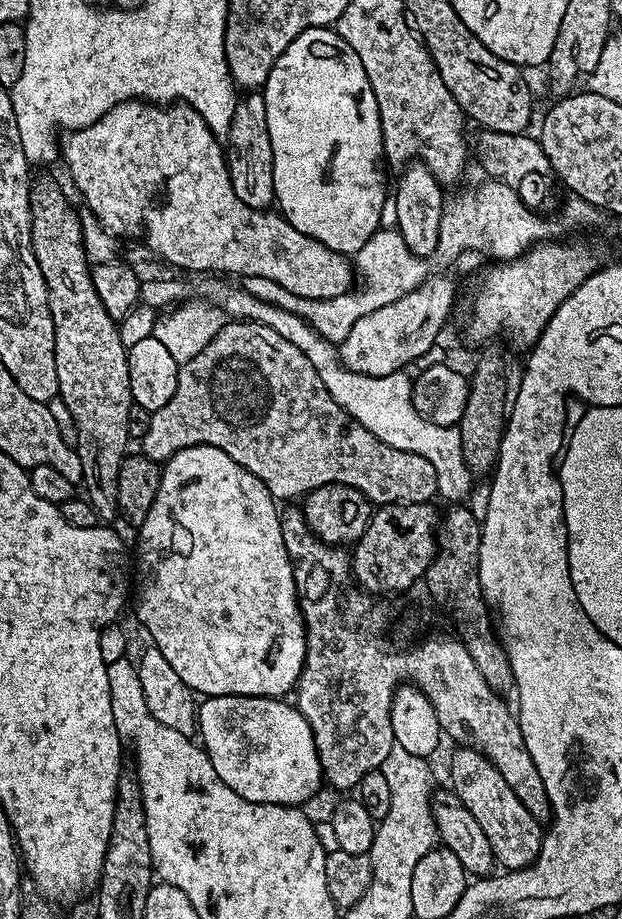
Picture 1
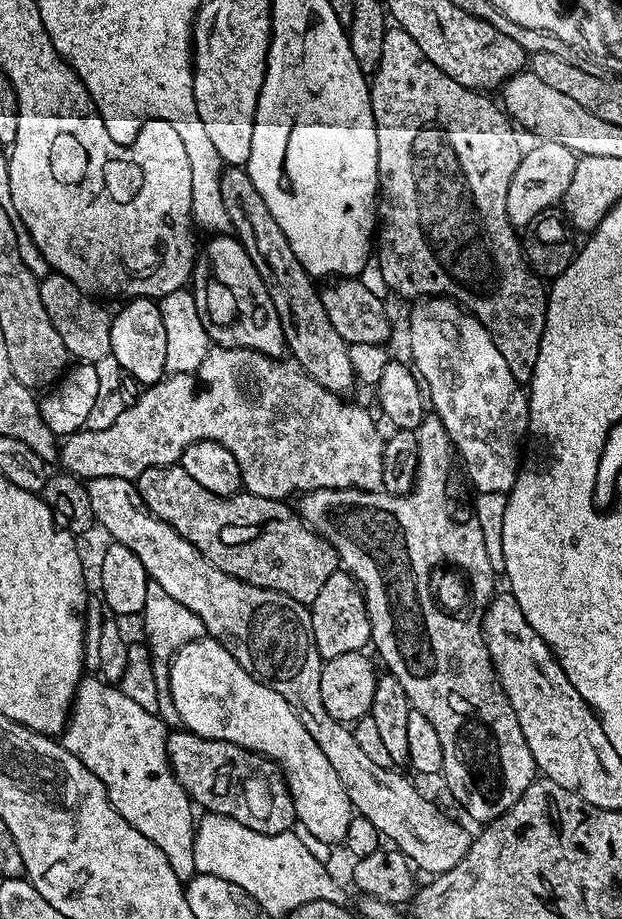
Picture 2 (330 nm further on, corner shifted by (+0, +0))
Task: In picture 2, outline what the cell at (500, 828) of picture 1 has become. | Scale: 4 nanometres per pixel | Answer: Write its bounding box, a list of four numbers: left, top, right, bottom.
[298,414,538,822]

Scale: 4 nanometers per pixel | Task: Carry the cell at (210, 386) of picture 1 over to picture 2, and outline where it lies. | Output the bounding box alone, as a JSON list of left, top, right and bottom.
[58,346,385,500]

